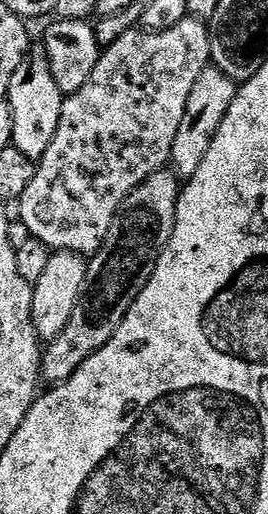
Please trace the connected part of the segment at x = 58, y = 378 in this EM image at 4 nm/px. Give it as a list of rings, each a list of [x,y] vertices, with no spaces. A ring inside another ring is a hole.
[[[162,171],[139,183],[135,191],[125,196],[125,202],[115,215],[103,243],[88,258],[85,282],[75,303],[71,323],[67,323],[63,332],[44,346],[41,355],[42,382],[55,386],[71,379],[71,375],[75,375],[75,371],[79,371],[79,367],[95,355],[95,351],[102,349],[113,338],[119,323],[123,323],[127,311],[131,311],[131,303],[135,303],[151,279],[159,255],[171,239],[178,192],[178,178],[172,172]]]

